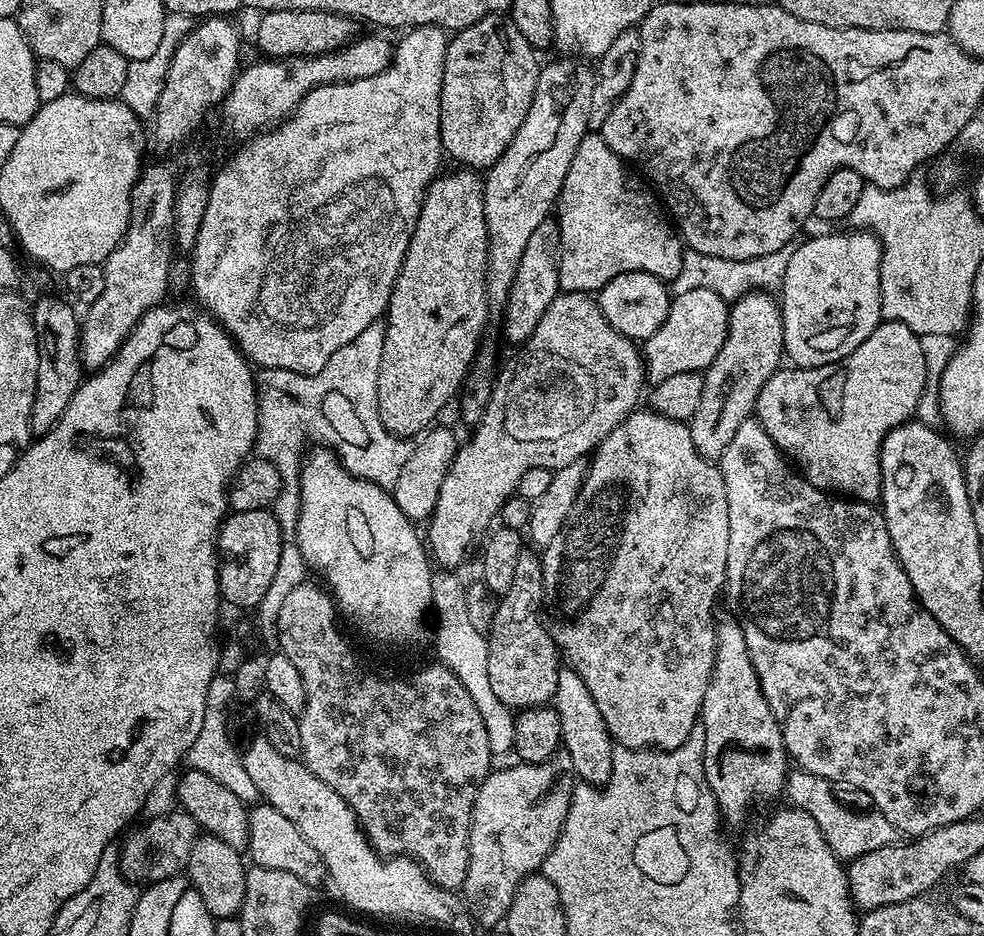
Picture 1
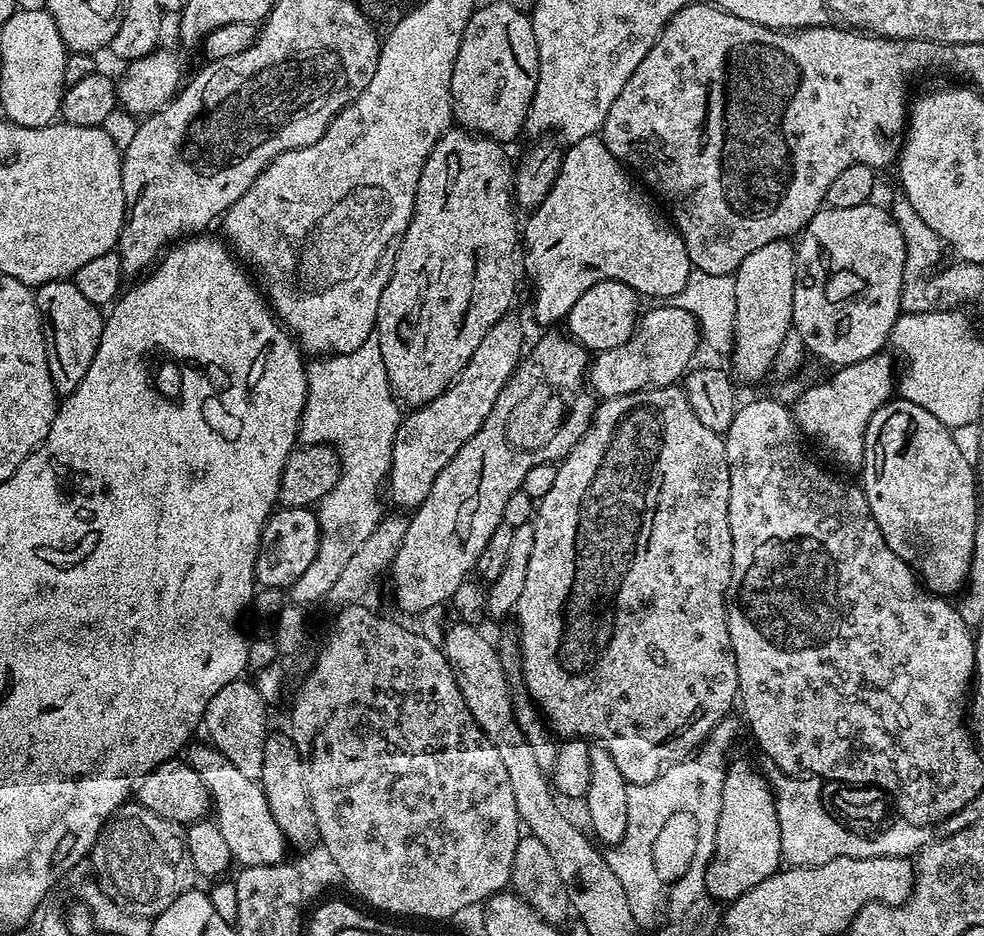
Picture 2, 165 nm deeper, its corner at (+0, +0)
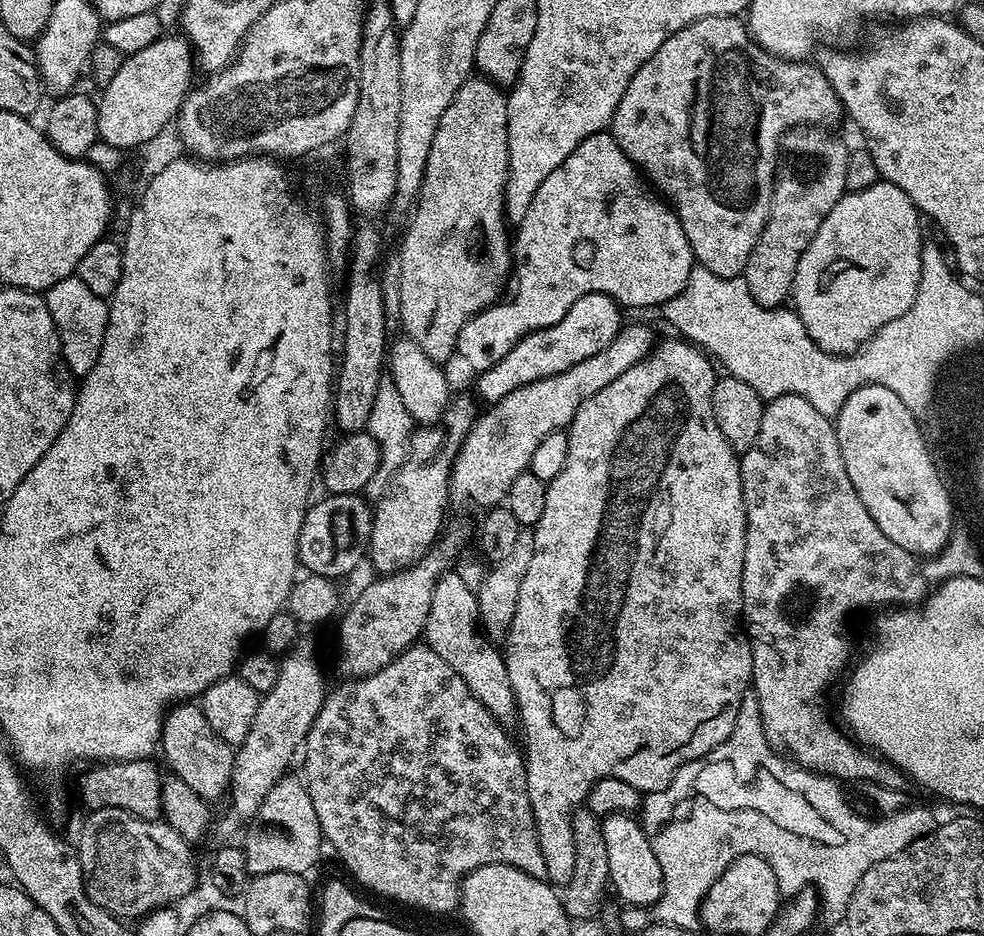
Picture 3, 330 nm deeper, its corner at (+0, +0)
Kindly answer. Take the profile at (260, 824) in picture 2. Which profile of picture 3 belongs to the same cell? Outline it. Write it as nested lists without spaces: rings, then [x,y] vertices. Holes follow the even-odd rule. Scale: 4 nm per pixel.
[[[181,702],[168,710],[164,729],[160,735],[164,760],[169,764],[171,775],[182,778],[194,794],[204,800],[223,801],[232,787],[233,745],[227,744],[207,724],[201,705],[196,702]]]

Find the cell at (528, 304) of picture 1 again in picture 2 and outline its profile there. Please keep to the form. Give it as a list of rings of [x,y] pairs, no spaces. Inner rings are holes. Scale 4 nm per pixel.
[[[509,314],[494,326],[490,326],[486,338],[482,338],[478,350],[474,350],[474,358],[470,358],[470,362],[466,362],[466,366],[460,371],[456,381],[445,392],[438,394],[438,398],[434,398],[430,402],[413,407],[409,411],[412,413],[409,416],[407,413],[401,419],[394,438],[392,464],[388,467],[386,481],[387,499],[389,496],[400,507],[397,509],[414,510],[422,503],[426,494],[430,494],[430,486],[434,486],[434,478],[438,478],[438,474],[442,474],[446,462],[450,462],[450,458],[454,458],[454,454],[458,454],[458,450],[462,450],[462,446],[466,442],[470,442],[470,438],[474,438],[474,434],[478,434],[482,422],[486,422],[486,414],[490,414],[490,410],[494,410],[494,398],[498,398],[502,386],[506,386],[508,379],[516,373],[516,368],[520,365],[526,352],[524,328],[515,320],[514,316]]]

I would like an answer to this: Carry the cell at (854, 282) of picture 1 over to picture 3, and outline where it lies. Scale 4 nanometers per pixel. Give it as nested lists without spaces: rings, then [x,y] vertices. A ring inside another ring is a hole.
[[[887,182],[875,184],[866,190],[848,192],[836,203],[834,210],[830,210],[830,214],[826,214],[822,226],[818,226],[818,234],[814,234],[810,246],[806,246],[806,250],[798,262],[798,270],[794,274],[790,297],[794,311],[800,315],[802,326],[806,326],[810,338],[823,352],[832,352],[836,356],[846,356],[850,352],[857,352],[875,332],[882,330],[882,326],[886,326],[886,322],[894,322],[894,318],[898,318],[902,314],[906,314],[906,310],[910,310],[910,306],[918,294],[918,282],[922,274],[920,223],[922,223],[922,217],[920,211],[914,206],[914,202],[910,202],[908,195],[902,190],[898,190],[898,186]]]

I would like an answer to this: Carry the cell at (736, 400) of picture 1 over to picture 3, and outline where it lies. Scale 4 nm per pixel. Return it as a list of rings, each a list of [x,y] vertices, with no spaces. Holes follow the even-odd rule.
[[[824,126],[791,128],[782,137],[782,163],[772,185],[772,205],[760,240],[743,270],[754,302],[763,308],[781,307],[792,295],[798,262],[810,246],[818,226],[846,194],[846,158],[849,149]]]

